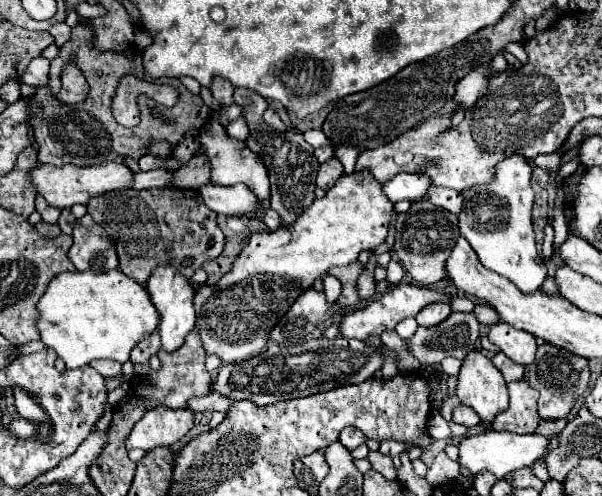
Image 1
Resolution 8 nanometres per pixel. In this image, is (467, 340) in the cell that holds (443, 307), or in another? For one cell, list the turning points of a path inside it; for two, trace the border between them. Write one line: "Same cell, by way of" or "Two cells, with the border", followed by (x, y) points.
Two cells, with the border (419, 326), (436, 326), (437, 324), (443, 322), (444, 319), (447, 319), (451, 315), (451, 312)

